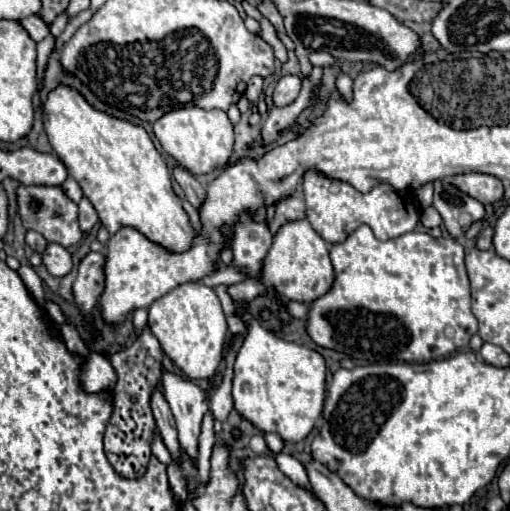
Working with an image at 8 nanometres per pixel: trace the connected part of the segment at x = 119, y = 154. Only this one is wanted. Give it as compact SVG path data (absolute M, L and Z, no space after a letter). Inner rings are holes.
M59 83L43 105L43 125L51 147L93 203L103 227L113 235L119 227L135 227L169 251L185 251L195 237L189 217L171 187L171 173L141 125L97 111L71 85Z

